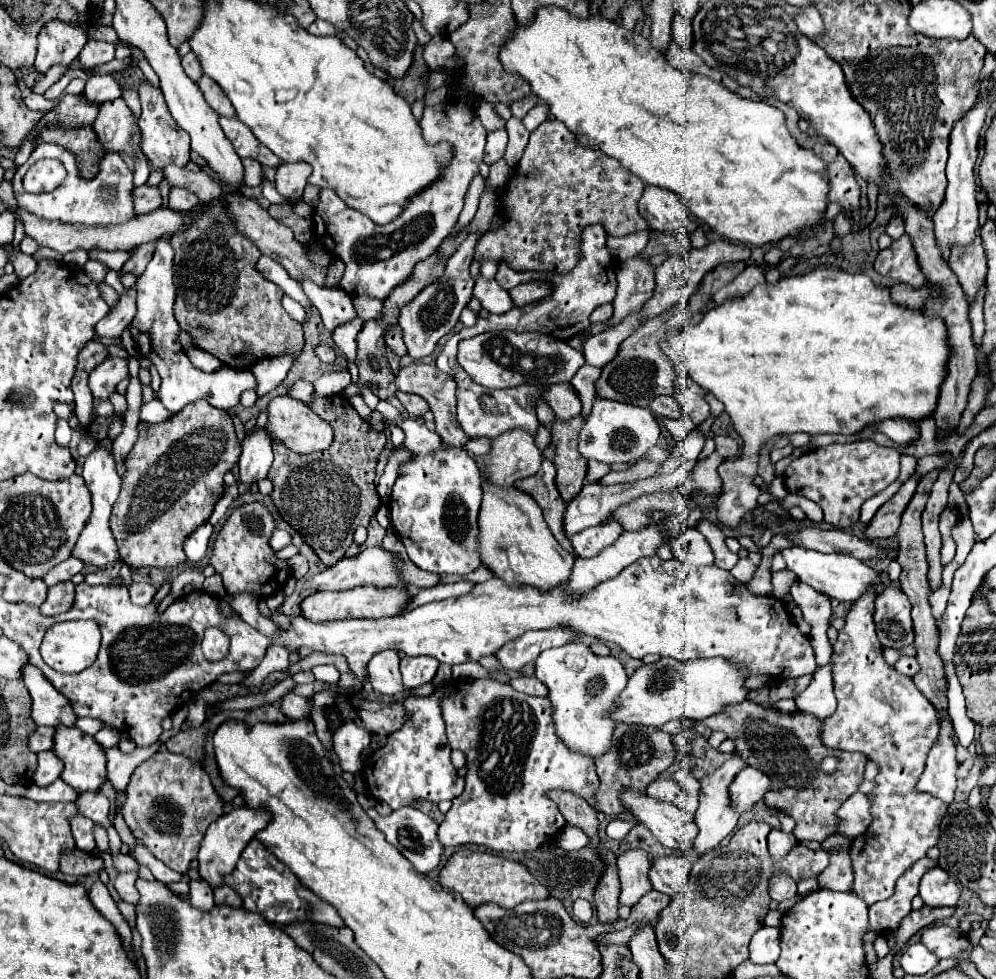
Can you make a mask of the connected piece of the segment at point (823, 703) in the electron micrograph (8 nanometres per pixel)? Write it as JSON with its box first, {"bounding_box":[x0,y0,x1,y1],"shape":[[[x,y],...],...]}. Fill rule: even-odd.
{"bounding_box":[795,664,835,720],"shape":[[[831,664],[825,668],[819,668],[813,674],[811,684],[807,690],[795,700],[799,712],[807,712],[817,716],[819,720],[829,718],[835,712],[835,694],[833,694],[833,674]]]}

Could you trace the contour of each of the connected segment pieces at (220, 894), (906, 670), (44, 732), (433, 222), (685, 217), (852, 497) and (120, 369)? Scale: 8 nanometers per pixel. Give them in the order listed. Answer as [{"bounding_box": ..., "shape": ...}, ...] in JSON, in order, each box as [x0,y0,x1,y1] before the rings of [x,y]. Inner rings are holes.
[{"bounding_box":[213,884,243,906],"shape":[[[219,884],[219,886],[213,888],[213,894],[215,894],[215,902],[217,904],[229,904],[229,906],[241,906],[243,904],[241,896],[231,886]]]},{"bounding_box":[895,656,921,676],"shape":[[[903,656],[897,664],[895,664],[895,668],[897,668],[897,672],[901,672],[901,674],[905,674],[905,676],[913,676],[913,674],[917,674],[921,668],[919,668],[919,662],[915,660],[915,658],[907,658],[907,656]]]},{"bounding_box":[29,726,55,754],"shape":[[[39,726],[31,736],[29,736],[29,748],[37,754],[43,750],[51,750],[53,748],[53,734],[55,728],[51,726]]]},{"bounding_box":[313,102,485,298],"shape":[[[443,102],[435,106],[425,106],[421,118],[423,138],[433,142],[451,142],[455,148],[453,160],[445,174],[427,190],[413,198],[403,214],[385,224],[377,226],[367,216],[357,210],[347,208],[333,190],[323,190],[319,204],[313,214],[315,238],[325,246],[325,250],[333,256],[339,256],[345,264],[345,274],[339,282],[341,290],[349,294],[367,294],[373,298],[387,298],[389,290],[399,286],[409,278],[415,264],[421,258],[437,252],[439,244],[457,224],[459,212],[463,210],[463,198],[471,184],[471,178],[479,174],[479,164],[483,162],[483,146],[485,146],[485,128],[479,122],[475,110],[461,102]]]},{"bounding_box":[639,186,689,232],"shape":[[[647,186],[643,190],[639,212],[647,220],[649,228],[659,232],[675,232],[689,222],[689,210],[681,202],[681,198],[657,186]]]},{"bounding_box":[783,440,901,530],"shape":[[[861,440],[853,444],[831,444],[795,458],[787,466],[783,476],[787,492],[817,502],[825,512],[825,522],[845,530],[859,522],[861,504],[867,498],[879,494],[883,488],[897,480],[901,468],[899,458],[901,454],[897,450],[879,446],[873,440]]]},{"bounding_box":[89,358,125,400],"shape":[[[107,358],[97,370],[89,374],[89,386],[93,398],[107,400],[109,394],[115,392],[115,386],[125,378],[125,360],[121,358]]]}]

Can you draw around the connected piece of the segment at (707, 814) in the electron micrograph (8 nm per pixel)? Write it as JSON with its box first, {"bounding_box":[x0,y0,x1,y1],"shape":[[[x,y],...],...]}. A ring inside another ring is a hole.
{"bounding_box":[691,754,743,862],"shape":[[[733,754],[731,760],[727,760],[721,768],[717,768],[715,772],[711,774],[705,774],[705,778],[699,780],[701,788],[699,788],[699,808],[695,812],[695,824],[699,826],[699,836],[695,840],[695,850],[691,854],[691,862],[695,862],[699,856],[703,856],[705,852],[717,848],[721,844],[721,840],[725,836],[729,836],[733,832],[733,828],[737,826],[737,820],[739,820],[739,814],[733,810],[731,802],[729,802],[729,784],[733,782],[735,774],[743,768],[743,760],[739,754]]]}

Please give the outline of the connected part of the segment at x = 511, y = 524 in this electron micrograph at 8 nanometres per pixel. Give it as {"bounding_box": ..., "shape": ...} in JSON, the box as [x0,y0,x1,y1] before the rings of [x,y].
{"bounding_box":[479,486,573,590],"shape":[[[483,486],[483,502],[479,510],[479,554],[481,564],[493,572],[493,576],[513,586],[531,586],[537,590],[553,590],[567,582],[573,568],[573,556],[559,546],[549,526],[543,520],[541,508],[529,494],[515,488]]]}

